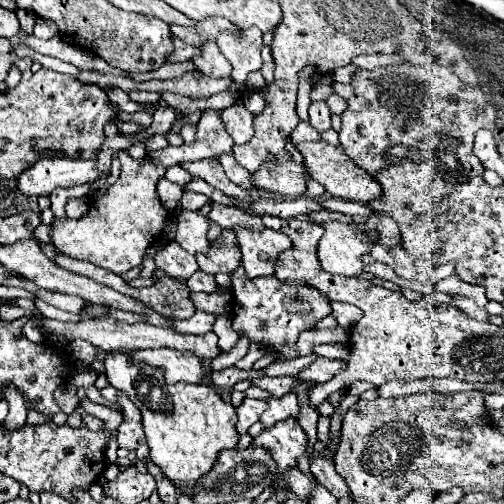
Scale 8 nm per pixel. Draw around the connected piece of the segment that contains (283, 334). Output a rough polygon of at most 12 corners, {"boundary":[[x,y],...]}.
{"boundary":[[230,272],[232,326],[278,350],[330,316],[330,300],[274,274]]}

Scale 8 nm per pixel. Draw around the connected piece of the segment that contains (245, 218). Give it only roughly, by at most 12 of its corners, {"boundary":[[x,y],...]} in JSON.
{"boundary":[[212,204],[208,216],[222,228],[260,232],[260,216]]}

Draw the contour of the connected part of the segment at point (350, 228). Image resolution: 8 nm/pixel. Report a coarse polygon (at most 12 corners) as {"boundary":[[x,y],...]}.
{"boundary":[[392,218],[326,222],[318,258],[326,272],[360,276],[372,246],[396,248]]}

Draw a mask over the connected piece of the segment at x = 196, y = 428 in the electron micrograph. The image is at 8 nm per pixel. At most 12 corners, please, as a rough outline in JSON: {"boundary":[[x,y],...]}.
{"boundary":[[108,352],[108,382],[142,412],[152,462],[182,492],[238,444],[208,384]]}

